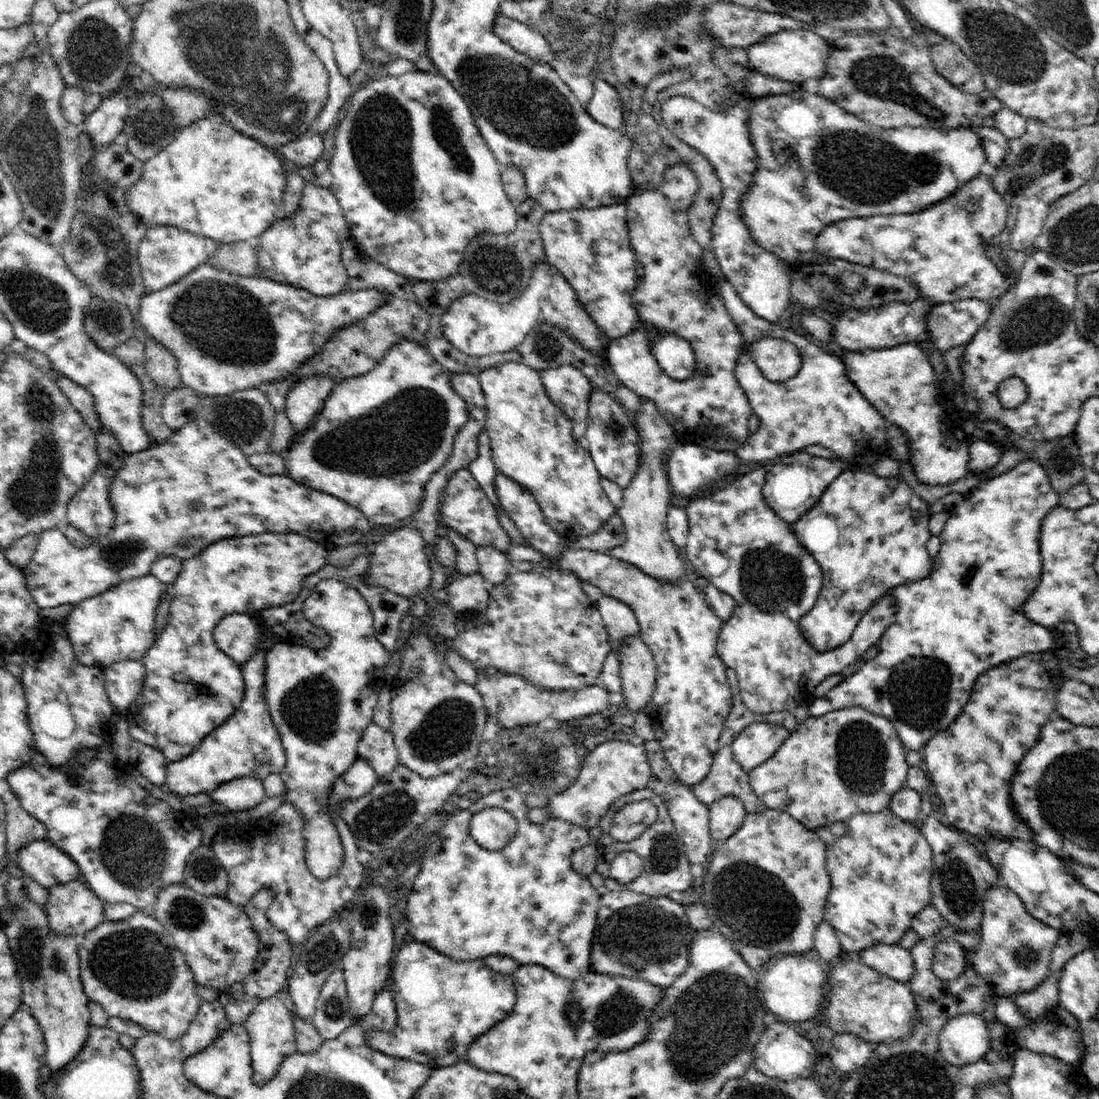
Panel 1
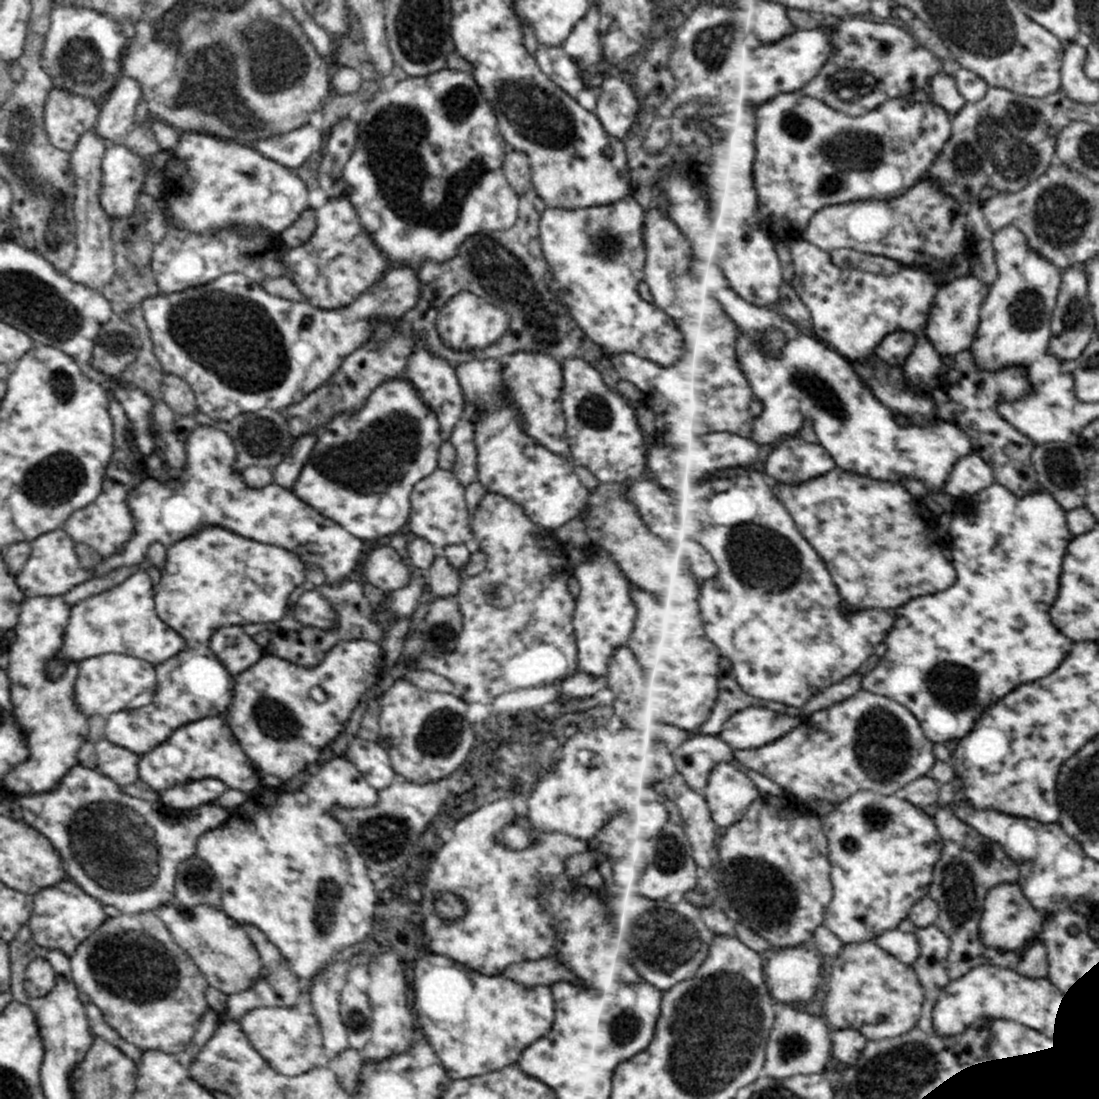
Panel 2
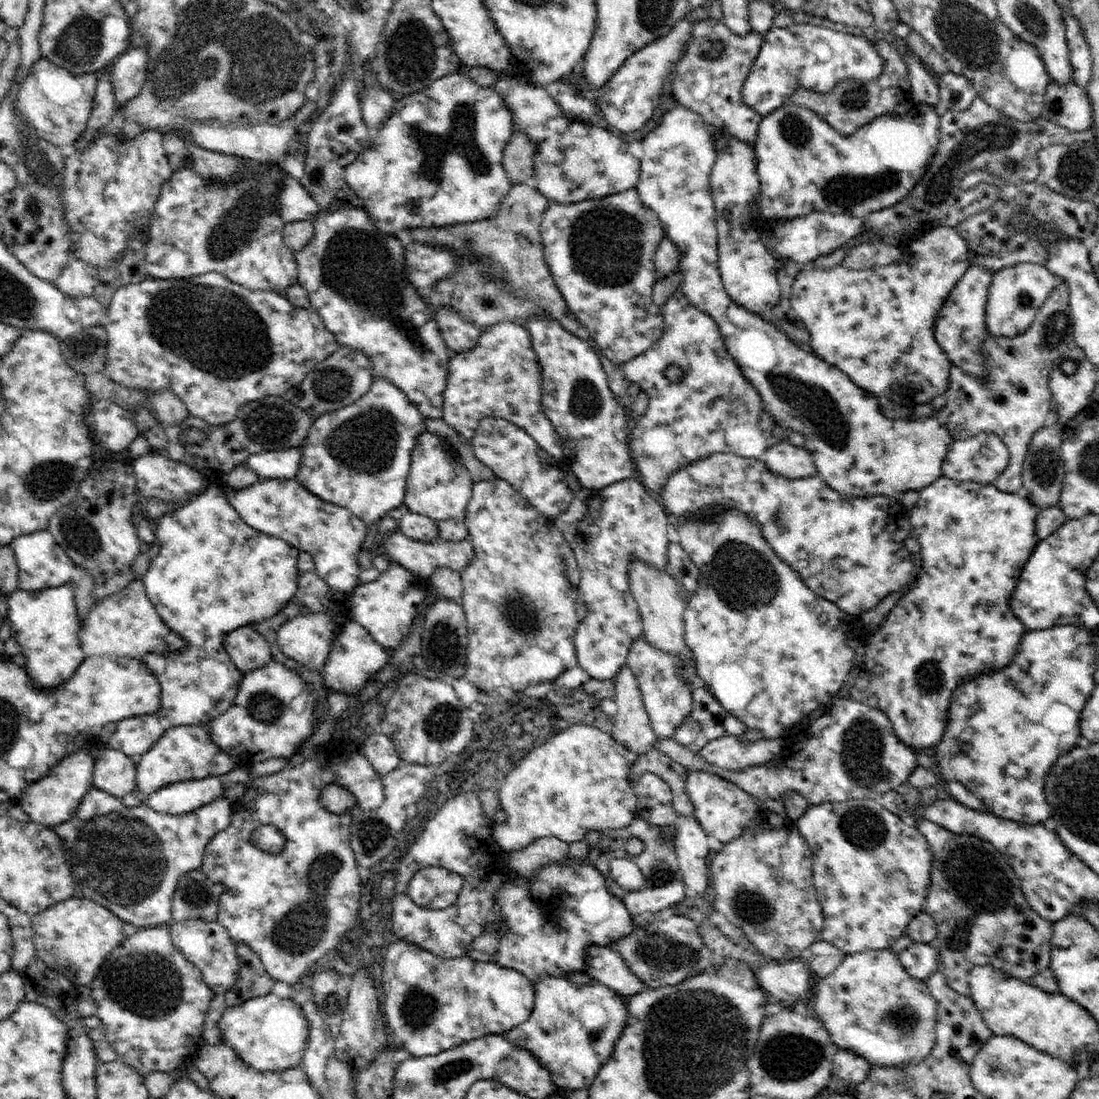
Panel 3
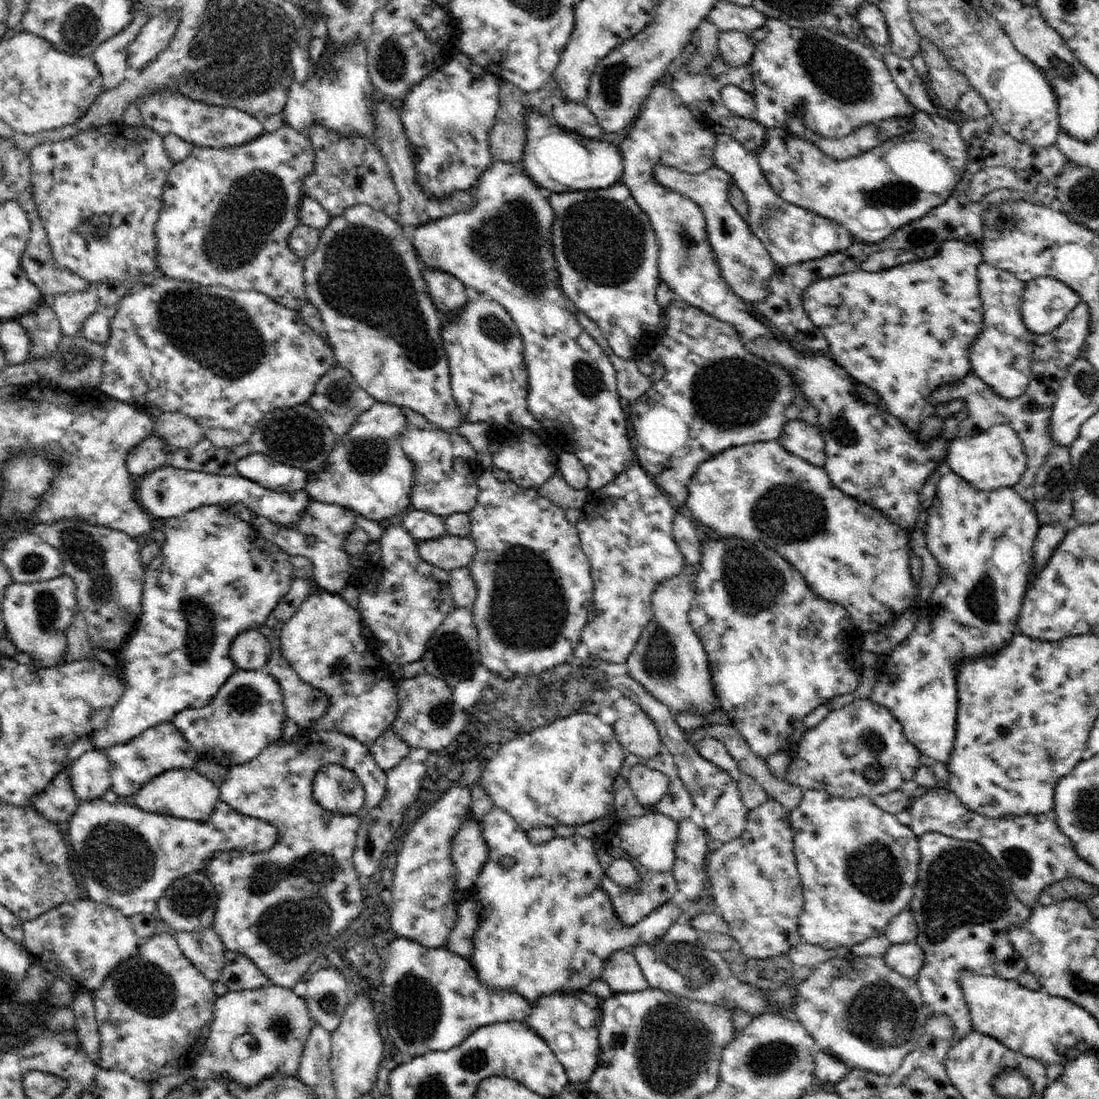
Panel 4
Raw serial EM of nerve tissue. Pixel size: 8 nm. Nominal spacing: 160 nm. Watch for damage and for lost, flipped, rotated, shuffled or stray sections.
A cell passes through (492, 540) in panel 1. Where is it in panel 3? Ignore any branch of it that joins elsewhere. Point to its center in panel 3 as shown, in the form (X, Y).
(439, 487)

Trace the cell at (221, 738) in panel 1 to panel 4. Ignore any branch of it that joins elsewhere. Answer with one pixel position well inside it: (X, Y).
(161, 749)

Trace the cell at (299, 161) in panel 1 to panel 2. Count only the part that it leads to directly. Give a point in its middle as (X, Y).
(293, 150)

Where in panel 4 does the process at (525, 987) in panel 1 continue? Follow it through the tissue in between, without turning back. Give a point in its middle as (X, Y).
(570, 1024)

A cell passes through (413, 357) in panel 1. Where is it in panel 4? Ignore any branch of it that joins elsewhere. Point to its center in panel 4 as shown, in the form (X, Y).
(367, 473)

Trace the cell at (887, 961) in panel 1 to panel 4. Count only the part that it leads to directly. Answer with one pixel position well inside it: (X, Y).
(907, 959)

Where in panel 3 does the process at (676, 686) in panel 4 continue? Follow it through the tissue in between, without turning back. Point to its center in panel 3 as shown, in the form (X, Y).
(657, 595)

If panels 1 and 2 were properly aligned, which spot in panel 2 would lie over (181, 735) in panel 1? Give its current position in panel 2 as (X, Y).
(161, 735)

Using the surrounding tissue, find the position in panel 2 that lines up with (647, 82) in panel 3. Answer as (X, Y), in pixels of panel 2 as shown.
(635, 86)

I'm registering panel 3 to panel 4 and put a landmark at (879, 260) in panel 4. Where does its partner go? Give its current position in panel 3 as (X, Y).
(868, 253)

